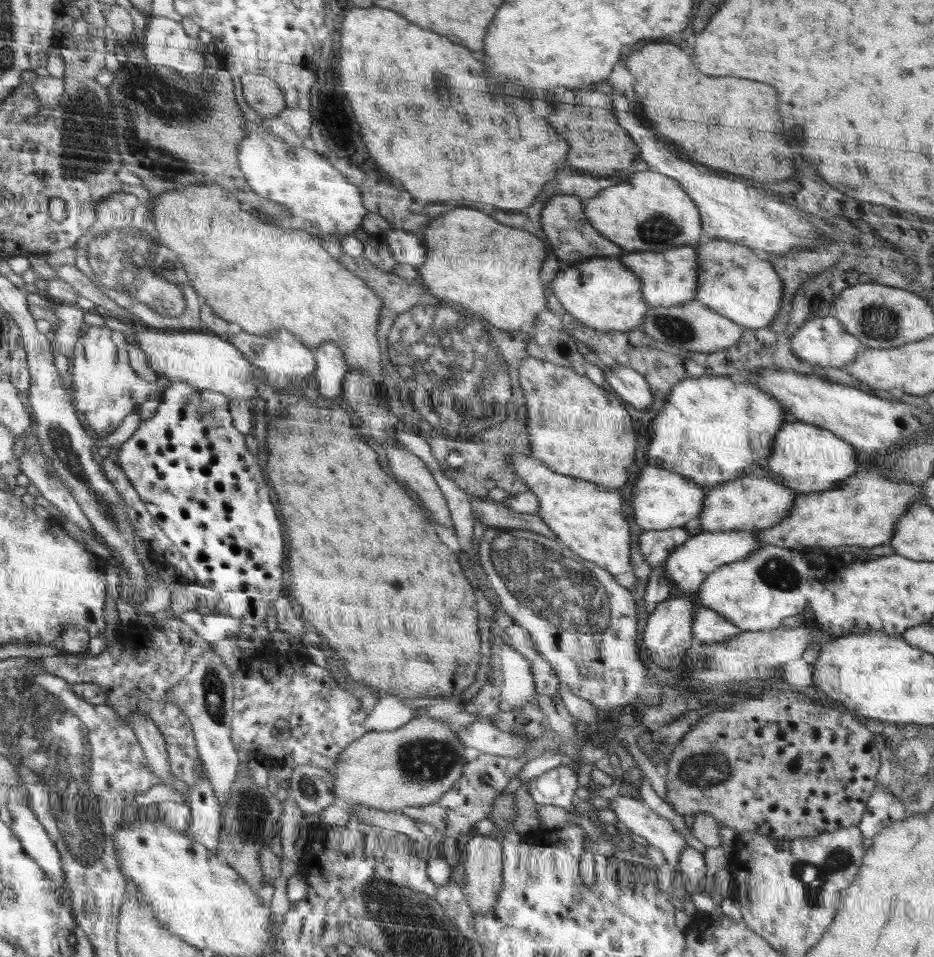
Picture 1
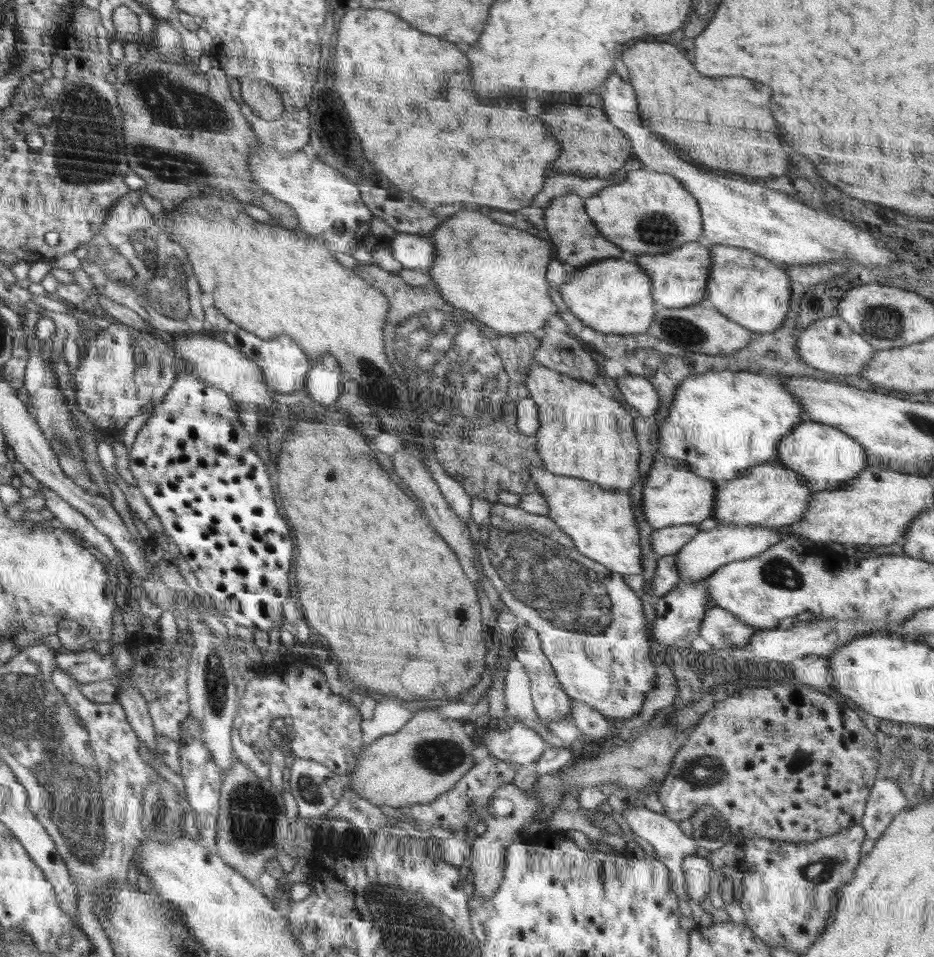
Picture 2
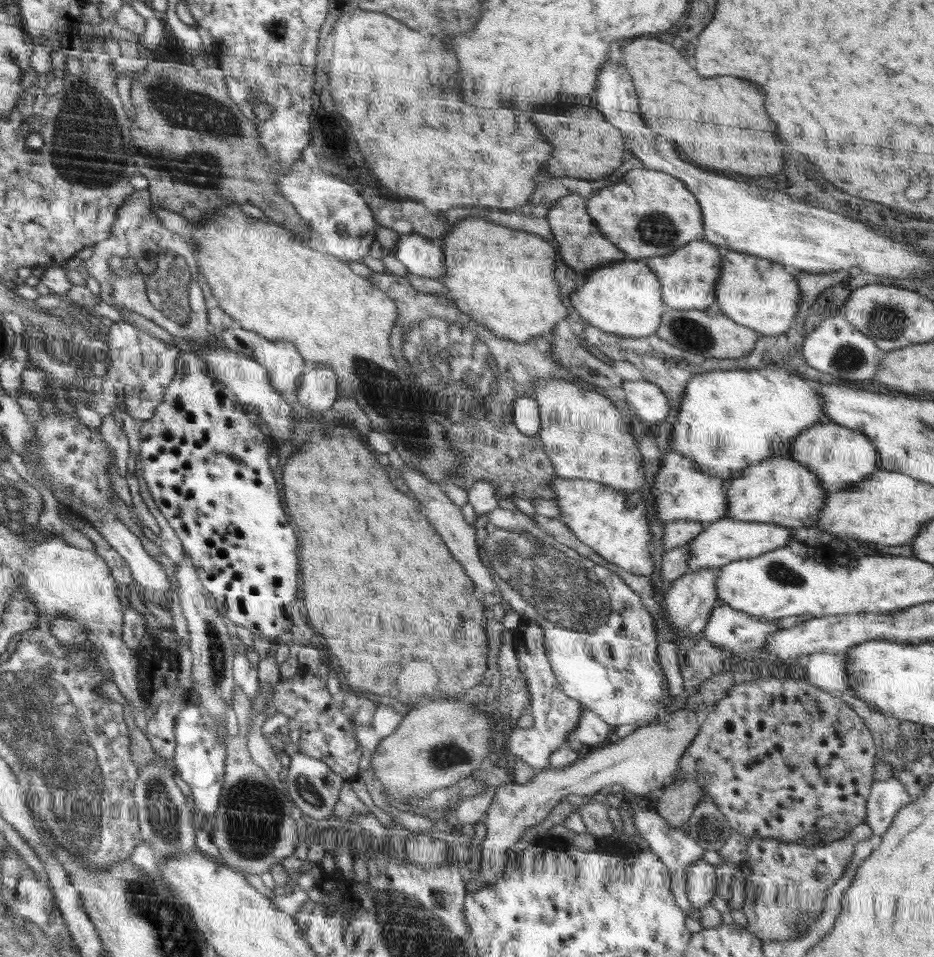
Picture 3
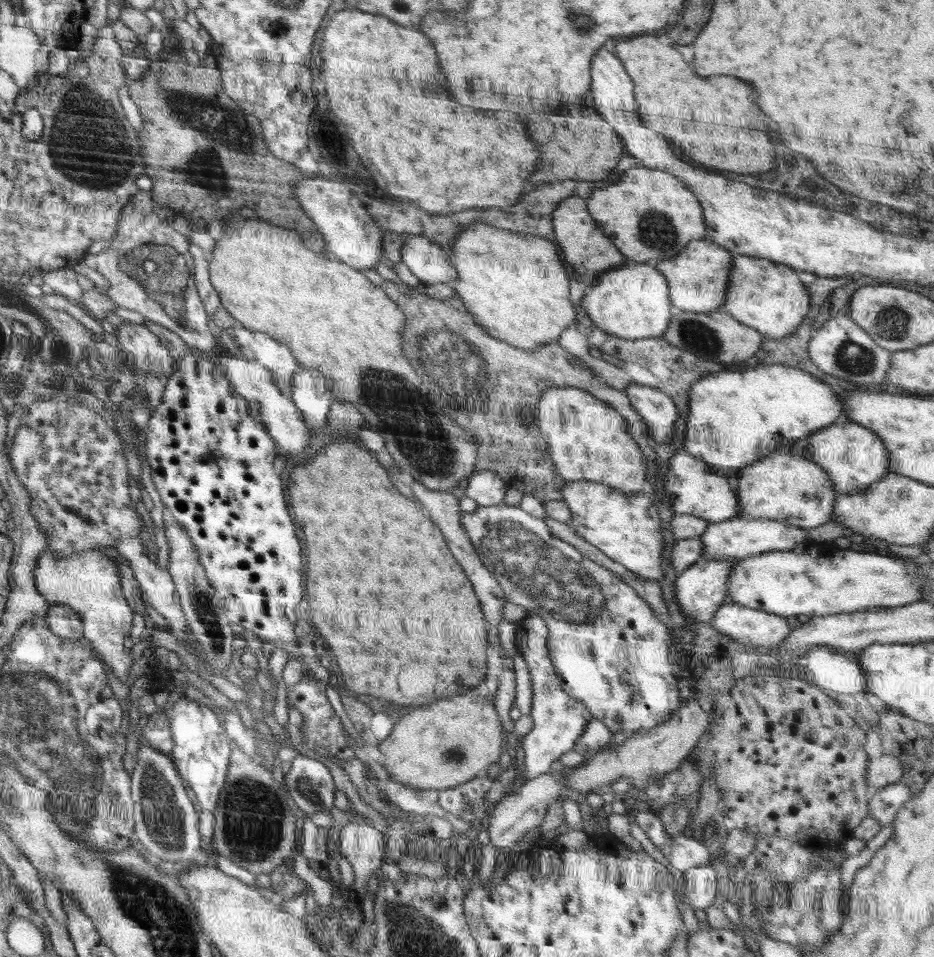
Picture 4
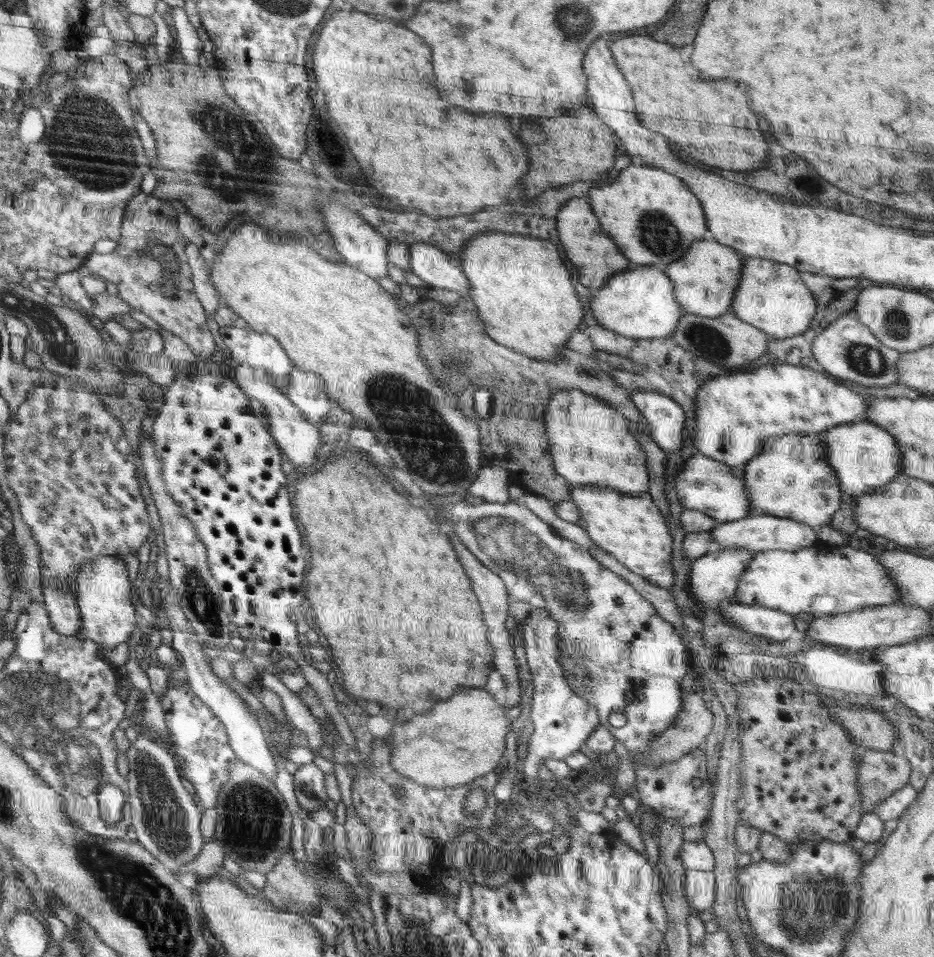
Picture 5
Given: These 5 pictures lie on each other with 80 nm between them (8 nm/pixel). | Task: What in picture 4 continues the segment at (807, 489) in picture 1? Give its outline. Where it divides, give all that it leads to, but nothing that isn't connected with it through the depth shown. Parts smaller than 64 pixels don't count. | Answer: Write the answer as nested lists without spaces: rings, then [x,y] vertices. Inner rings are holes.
[[[849,421],[836,422],[810,433],[803,440],[805,458],[810,458],[825,470],[832,479],[833,489],[840,495],[858,494],[889,472],[889,458],[883,439],[866,426]]]

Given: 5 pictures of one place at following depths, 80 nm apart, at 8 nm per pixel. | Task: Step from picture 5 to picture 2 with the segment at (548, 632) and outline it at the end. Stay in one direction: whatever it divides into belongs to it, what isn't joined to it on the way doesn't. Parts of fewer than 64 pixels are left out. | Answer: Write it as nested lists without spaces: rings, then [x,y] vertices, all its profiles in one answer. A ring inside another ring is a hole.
[[[520,623],[515,631],[514,643],[516,645],[512,649],[512,655],[526,669],[526,674],[531,682],[530,690],[534,710],[536,710],[537,716],[543,726],[549,729],[549,726],[552,726],[556,720],[566,720],[568,716],[572,716],[571,698],[563,691],[551,662],[544,655],[544,652],[542,652],[538,633],[522,623]],[[516,721],[510,729],[500,730],[490,723],[471,733],[475,744],[484,746],[489,754],[509,763],[531,766],[541,754],[550,748],[533,729]]]

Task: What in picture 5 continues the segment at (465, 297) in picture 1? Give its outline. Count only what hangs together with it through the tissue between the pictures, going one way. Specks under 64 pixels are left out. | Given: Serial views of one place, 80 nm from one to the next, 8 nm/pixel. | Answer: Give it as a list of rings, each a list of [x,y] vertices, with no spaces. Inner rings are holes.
[[[484,232],[484,234],[478,234],[474,238],[470,238],[467,243],[461,249],[461,269],[469,280],[469,291],[467,294],[470,300],[476,305],[477,313],[481,318],[481,321],[485,324],[485,332],[492,337],[496,342],[501,345],[507,346],[509,349],[521,352],[522,354],[534,357],[537,359],[546,359],[556,361],[562,354],[562,349],[567,347],[565,342],[568,340],[570,333],[579,328],[584,312],[582,311],[582,303],[576,296],[576,291],[570,282],[570,271],[566,269],[566,265],[562,259],[560,259],[560,252],[556,245],[552,246],[552,242],[530,238],[528,236],[522,236],[518,234],[504,234],[498,232]]]

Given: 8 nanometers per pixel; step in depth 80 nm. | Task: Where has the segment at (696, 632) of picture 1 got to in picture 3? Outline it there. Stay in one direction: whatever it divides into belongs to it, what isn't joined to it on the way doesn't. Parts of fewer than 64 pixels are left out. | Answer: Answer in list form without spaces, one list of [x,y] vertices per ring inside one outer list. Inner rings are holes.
[[[720,604],[712,610],[702,634],[705,634],[706,641],[726,653],[748,656],[760,653],[768,642],[768,636],[779,630],[777,622],[758,619]]]

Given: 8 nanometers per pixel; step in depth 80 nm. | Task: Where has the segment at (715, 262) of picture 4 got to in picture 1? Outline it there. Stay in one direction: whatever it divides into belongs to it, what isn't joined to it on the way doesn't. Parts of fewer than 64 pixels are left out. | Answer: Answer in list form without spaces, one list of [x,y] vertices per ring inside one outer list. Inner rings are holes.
[[[694,244],[682,245],[680,248],[673,248],[664,252],[630,252],[630,254],[622,256],[620,260],[640,279],[642,298],[650,307],[674,306],[695,300],[699,266],[697,265]]]

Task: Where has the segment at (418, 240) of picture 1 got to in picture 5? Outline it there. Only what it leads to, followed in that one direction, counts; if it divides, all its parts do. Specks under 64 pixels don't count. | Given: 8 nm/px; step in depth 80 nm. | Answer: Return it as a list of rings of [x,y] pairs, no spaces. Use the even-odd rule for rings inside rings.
[[[426,243],[409,245],[409,263],[411,271],[425,280],[429,286],[455,290],[460,295],[469,291],[469,280],[445,252]]]

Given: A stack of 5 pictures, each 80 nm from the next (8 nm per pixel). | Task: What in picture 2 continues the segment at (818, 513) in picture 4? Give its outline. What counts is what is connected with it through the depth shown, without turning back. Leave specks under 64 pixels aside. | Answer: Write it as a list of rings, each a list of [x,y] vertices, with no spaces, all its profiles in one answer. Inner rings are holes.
[[[775,459],[768,460],[748,468],[738,478],[718,484],[711,518],[717,524],[783,528],[803,519],[809,498],[815,492],[805,485],[805,480],[797,472]]]

